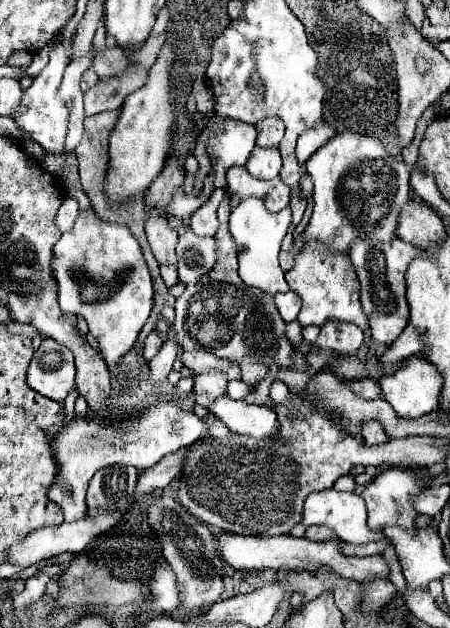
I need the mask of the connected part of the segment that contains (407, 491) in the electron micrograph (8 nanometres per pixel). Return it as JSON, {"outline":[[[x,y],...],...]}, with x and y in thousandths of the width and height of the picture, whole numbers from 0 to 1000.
{"outline":[[[873,740],[856,747],[847,756],[838,756],[804,785],[816,814],[820,814],[820,839],[860,839],[860,836],[887,836],[900,839],[904,846],[922,842],[922,823],[927,814],[918,807],[918,791],[927,791],[949,769],[958,766],[949,747],[940,744],[896,744],[896,740]]]}

